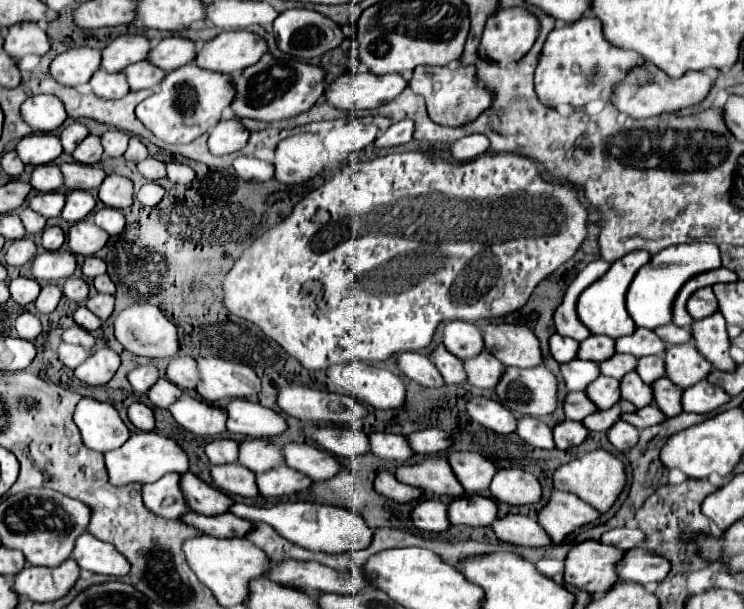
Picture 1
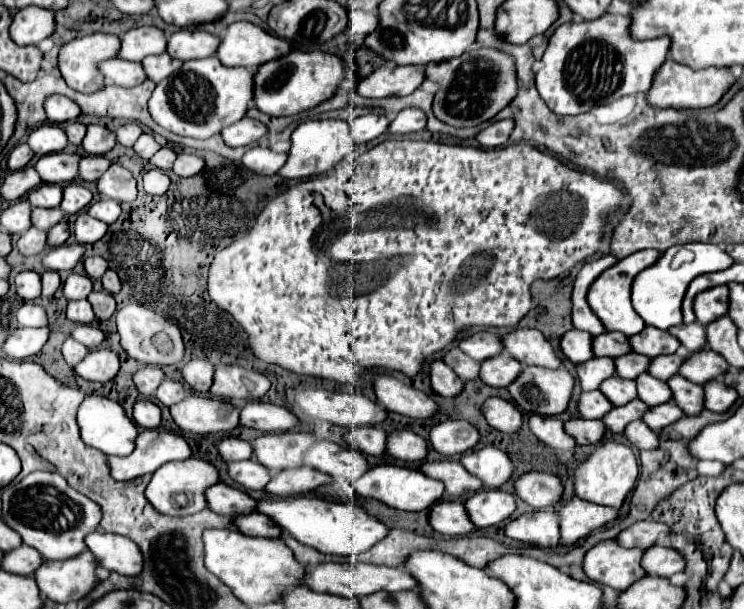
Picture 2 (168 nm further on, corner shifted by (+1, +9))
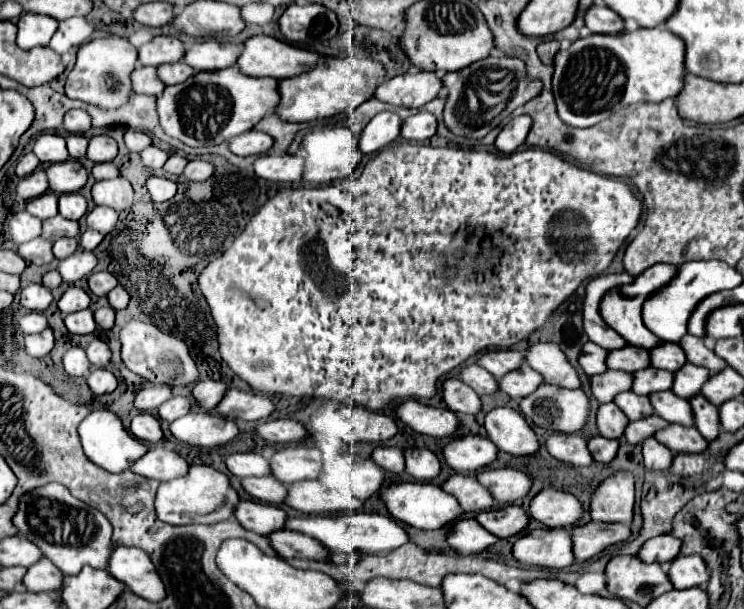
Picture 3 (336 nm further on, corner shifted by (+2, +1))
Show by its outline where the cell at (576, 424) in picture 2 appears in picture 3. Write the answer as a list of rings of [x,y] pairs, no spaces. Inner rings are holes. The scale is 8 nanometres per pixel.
[[[595,436],[589,440],[589,452],[597,462],[603,464],[609,464],[617,456],[617,448],[619,448],[617,440],[605,440],[603,436]]]

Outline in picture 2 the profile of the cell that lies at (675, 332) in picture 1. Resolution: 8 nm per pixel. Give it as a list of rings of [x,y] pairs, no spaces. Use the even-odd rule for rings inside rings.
[[[696,322],[694,324],[678,324],[678,326],[670,328],[668,332],[672,336],[676,336],[688,352],[696,352],[706,346],[706,332],[704,332],[702,324],[696,324]]]

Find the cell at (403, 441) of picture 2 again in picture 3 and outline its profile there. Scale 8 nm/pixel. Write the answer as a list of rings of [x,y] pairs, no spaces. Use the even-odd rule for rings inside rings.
[[[409,448],[405,450],[405,462],[407,472],[421,482],[431,482],[441,474],[441,462],[439,458],[427,450],[427,448]]]

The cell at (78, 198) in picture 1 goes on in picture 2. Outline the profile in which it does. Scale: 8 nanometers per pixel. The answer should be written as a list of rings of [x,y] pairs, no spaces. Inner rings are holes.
[[[68,184],[64,186],[64,198],[60,208],[66,214],[78,214],[80,210],[84,210],[92,200],[92,192],[80,184]]]

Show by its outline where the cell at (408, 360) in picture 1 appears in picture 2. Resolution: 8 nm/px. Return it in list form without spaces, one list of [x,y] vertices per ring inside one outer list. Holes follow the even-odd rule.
[[[442,360],[430,362],[430,382],[432,390],[440,396],[456,396],[462,392],[464,382],[454,374],[452,368],[448,368]]]

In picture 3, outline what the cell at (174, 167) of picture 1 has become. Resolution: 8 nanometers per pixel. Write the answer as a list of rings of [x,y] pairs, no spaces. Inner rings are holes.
[[[191,160],[183,172],[183,178],[187,180],[207,180],[215,172],[215,166],[205,160]]]

